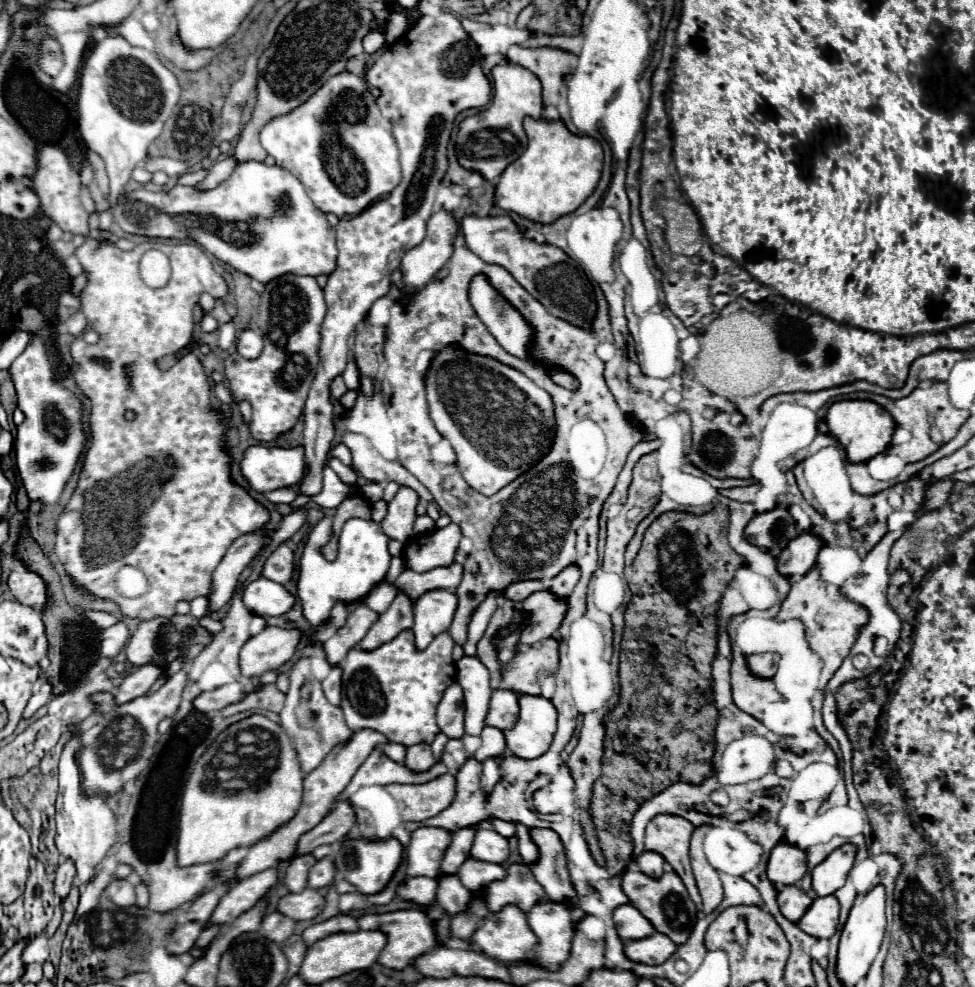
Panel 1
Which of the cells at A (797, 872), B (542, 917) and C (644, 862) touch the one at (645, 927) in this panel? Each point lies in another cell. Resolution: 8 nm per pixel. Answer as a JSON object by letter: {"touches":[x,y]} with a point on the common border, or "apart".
{"A":"apart","B":"apart","C":"apart"}

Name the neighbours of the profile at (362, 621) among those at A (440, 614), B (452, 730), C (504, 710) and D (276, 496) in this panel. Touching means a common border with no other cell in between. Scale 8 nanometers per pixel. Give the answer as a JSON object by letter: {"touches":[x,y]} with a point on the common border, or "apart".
{"A":"apart","B":"apart","C":"apart","D":"apart"}

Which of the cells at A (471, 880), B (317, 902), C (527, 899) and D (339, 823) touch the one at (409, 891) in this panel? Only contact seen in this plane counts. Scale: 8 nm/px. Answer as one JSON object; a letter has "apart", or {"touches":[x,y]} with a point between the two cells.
{"A":"apart","B":"apart","C":"apart","D":"apart"}

